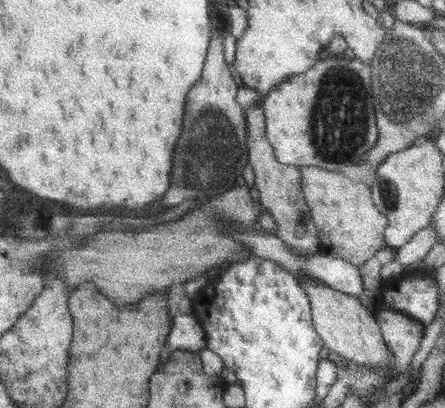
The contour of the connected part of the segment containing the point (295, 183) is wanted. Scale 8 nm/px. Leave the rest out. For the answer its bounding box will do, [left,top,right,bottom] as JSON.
[247,104,322,256]

